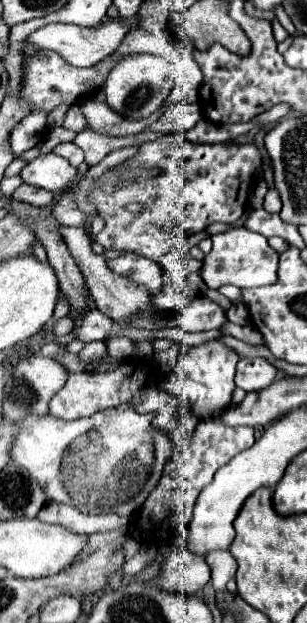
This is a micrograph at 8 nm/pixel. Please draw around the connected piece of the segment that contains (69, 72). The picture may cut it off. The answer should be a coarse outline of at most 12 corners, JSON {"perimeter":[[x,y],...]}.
{"perimeter":[[41,50],[27,62],[31,110],[75,104],[103,86],[119,56],[77,68]]}

